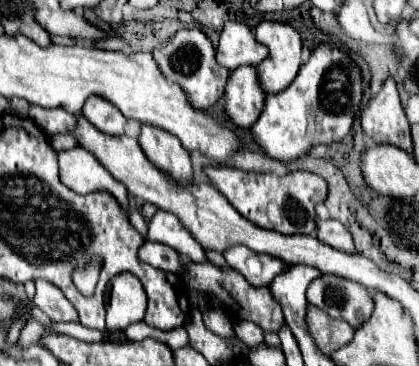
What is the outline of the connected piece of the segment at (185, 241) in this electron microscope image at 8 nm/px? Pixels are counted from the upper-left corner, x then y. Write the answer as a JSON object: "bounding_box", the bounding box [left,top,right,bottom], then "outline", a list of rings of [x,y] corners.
{"bounding_box":[147,210,209,264],"outline":[[[159,210],[151,218],[151,222],[147,224],[147,240],[163,242],[175,248],[179,254],[189,256],[193,262],[199,262],[199,264],[209,262],[201,244],[195,238],[191,238],[191,234],[181,226],[177,216],[173,216],[171,212]]]}

